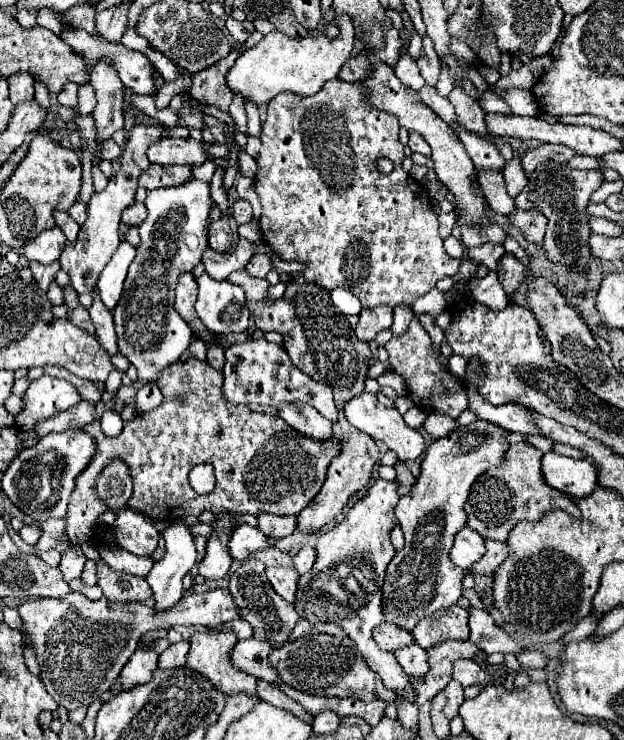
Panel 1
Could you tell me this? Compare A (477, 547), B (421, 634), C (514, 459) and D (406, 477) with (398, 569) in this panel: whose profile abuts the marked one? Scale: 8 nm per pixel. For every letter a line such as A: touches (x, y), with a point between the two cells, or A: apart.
A: touches (449, 550)
B: touches (421, 619)
C: touches (478, 477)
D: touches (411, 489)

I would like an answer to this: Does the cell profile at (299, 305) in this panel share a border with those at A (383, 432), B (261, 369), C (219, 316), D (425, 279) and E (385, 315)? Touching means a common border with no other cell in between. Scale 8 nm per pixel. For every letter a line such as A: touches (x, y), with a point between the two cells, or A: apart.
A: touches (350, 399)
B: touches (312, 377)
C: touches (244, 292)
D: touches (319, 285)
E: touches (359, 339)

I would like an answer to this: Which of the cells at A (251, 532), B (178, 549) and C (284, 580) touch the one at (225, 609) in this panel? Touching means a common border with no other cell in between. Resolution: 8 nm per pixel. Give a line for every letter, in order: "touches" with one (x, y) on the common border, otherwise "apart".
A: apart
B: touches (168, 607)
C: apart

